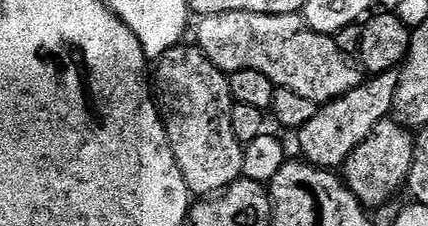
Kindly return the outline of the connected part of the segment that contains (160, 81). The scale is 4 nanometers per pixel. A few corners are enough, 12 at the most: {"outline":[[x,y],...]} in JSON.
{"outline":[[195,44],[159,58],[154,100],[189,194],[241,180],[232,92]]}

